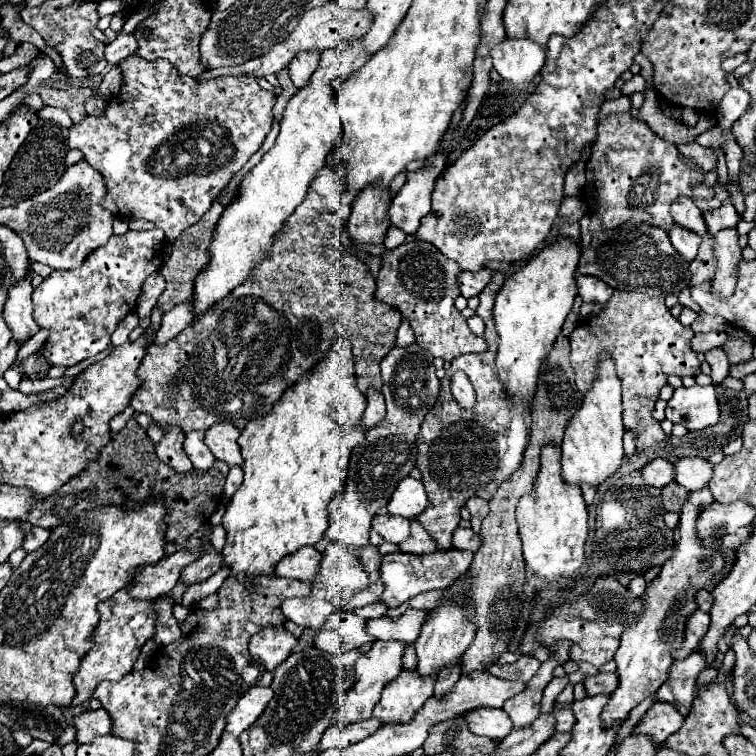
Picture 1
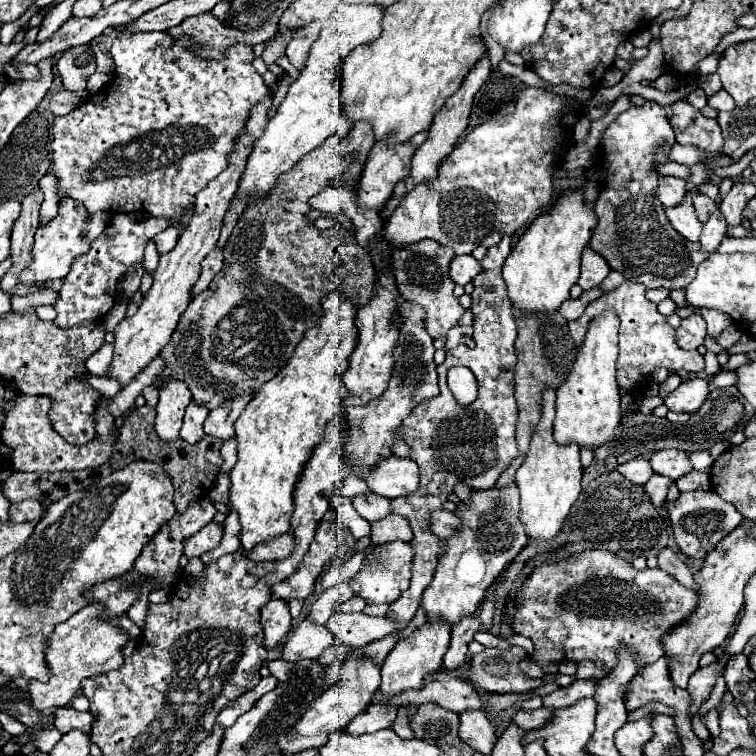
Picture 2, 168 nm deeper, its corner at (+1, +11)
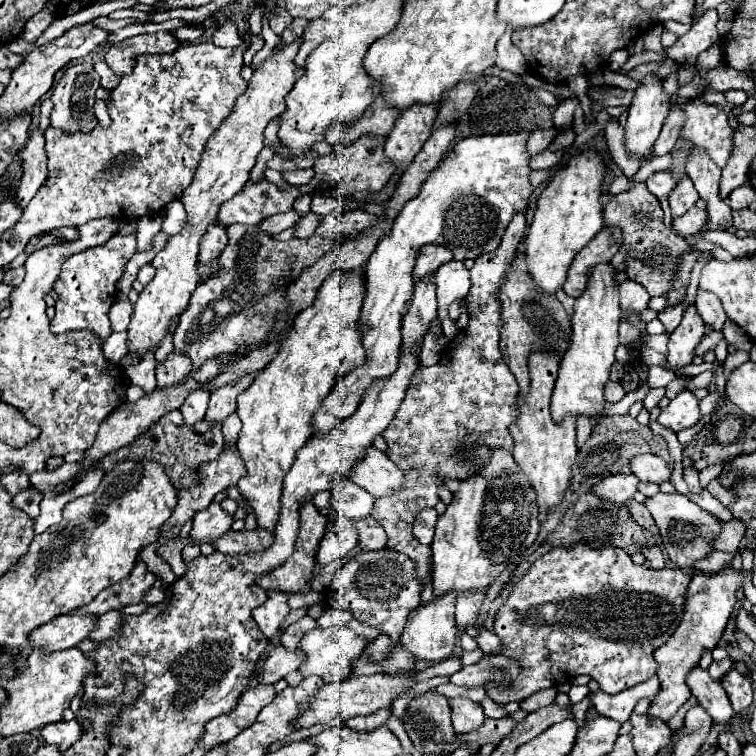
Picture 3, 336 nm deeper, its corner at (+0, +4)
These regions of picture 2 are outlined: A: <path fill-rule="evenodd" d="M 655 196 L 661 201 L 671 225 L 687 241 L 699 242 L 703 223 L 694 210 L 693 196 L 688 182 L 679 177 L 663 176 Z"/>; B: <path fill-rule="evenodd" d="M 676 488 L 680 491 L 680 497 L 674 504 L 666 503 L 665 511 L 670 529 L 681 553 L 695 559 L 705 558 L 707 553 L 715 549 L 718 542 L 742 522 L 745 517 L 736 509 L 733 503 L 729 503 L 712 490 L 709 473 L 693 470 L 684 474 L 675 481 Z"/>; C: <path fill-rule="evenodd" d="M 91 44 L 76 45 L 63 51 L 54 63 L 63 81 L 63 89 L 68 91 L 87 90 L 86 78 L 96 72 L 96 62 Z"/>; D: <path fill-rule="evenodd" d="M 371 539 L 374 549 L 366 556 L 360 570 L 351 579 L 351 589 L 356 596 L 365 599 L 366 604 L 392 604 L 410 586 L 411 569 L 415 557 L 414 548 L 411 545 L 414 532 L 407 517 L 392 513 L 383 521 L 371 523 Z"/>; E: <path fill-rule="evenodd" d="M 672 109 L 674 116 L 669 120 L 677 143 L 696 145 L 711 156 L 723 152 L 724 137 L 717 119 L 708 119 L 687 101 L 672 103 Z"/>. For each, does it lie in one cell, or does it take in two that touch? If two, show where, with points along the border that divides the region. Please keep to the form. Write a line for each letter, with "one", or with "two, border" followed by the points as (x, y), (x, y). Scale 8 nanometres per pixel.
A: two, border (688, 191), (678, 204), (665, 208)
B: two, border (711, 488), (695, 490), (680, 492)
C: one
D: two, border (410, 542), (396, 539), (374, 546)
E: one

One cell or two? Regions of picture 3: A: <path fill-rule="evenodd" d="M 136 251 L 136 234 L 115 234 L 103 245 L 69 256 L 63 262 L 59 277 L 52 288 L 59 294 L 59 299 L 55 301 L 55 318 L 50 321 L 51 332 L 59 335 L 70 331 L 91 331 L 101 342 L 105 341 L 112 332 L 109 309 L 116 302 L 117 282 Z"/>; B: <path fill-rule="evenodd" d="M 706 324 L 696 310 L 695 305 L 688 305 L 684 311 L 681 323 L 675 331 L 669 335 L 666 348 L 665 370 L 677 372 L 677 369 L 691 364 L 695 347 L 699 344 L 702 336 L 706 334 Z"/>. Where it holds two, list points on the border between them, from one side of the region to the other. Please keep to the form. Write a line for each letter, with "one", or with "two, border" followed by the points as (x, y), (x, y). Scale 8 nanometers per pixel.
A: one
B: one

